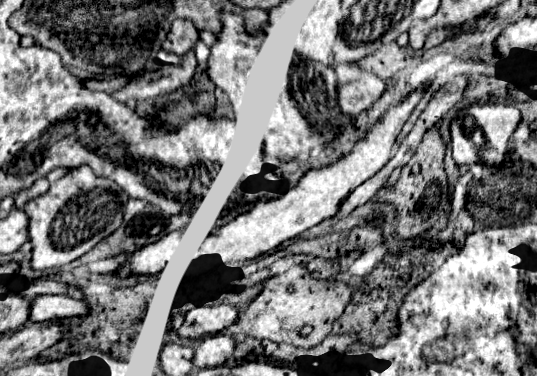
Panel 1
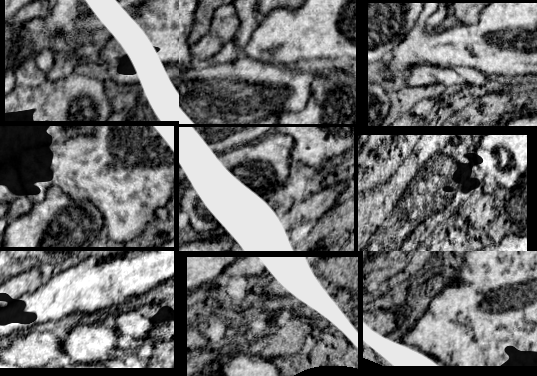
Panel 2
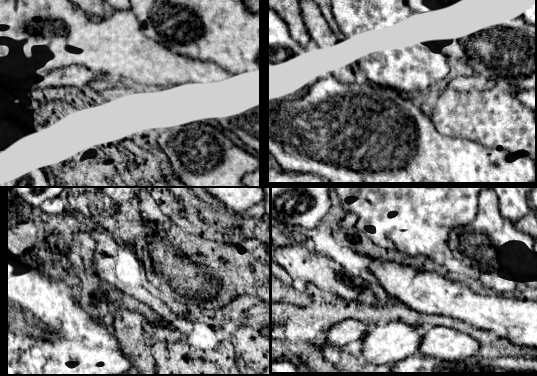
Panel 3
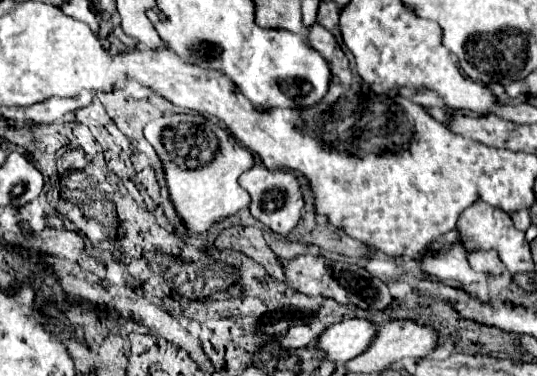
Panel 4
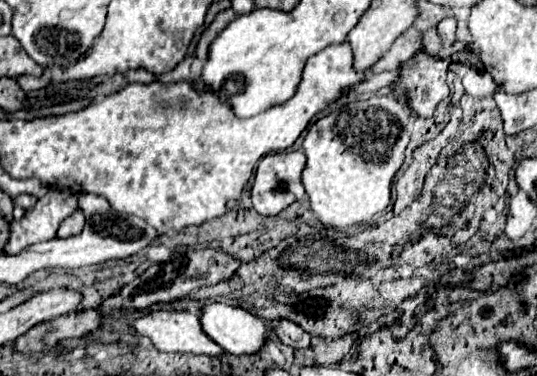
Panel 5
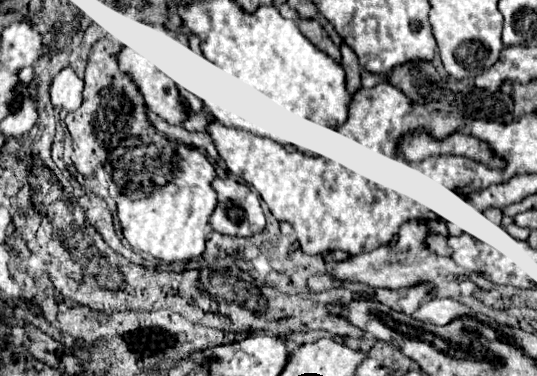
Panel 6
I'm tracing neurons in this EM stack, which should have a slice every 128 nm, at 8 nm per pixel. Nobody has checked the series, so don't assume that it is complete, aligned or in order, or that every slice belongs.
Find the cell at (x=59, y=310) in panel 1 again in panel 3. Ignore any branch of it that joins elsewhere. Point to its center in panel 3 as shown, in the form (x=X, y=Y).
(x=383, y=344)

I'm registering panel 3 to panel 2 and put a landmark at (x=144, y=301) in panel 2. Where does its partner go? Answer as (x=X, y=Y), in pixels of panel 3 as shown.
(x=376, y=301)

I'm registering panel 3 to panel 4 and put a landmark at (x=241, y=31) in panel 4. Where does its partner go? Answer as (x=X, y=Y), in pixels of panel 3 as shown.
(x=225, y=12)

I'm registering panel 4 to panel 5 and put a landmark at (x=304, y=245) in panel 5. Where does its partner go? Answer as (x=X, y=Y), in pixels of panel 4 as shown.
(x=242, y=264)

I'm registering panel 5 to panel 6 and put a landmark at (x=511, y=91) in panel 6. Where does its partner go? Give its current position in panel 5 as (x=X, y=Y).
(x=19, y=86)

